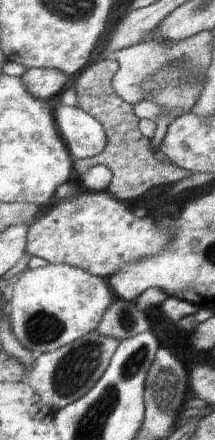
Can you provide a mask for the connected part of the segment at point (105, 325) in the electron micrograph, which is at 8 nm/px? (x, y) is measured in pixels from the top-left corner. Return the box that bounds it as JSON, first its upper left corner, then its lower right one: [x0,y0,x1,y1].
[97,296,150,340]

